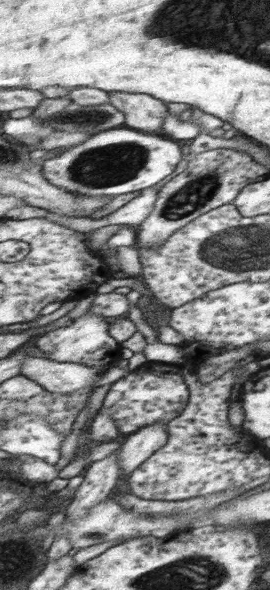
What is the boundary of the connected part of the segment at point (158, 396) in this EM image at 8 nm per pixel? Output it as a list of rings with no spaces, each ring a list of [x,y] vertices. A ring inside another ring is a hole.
[[[145,367],[115,381],[103,400],[100,412],[113,415],[122,431],[136,431],[159,421],[171,422],[178,417],[190,401],[190,388],[181,374],[155,376],[155,372]]]

